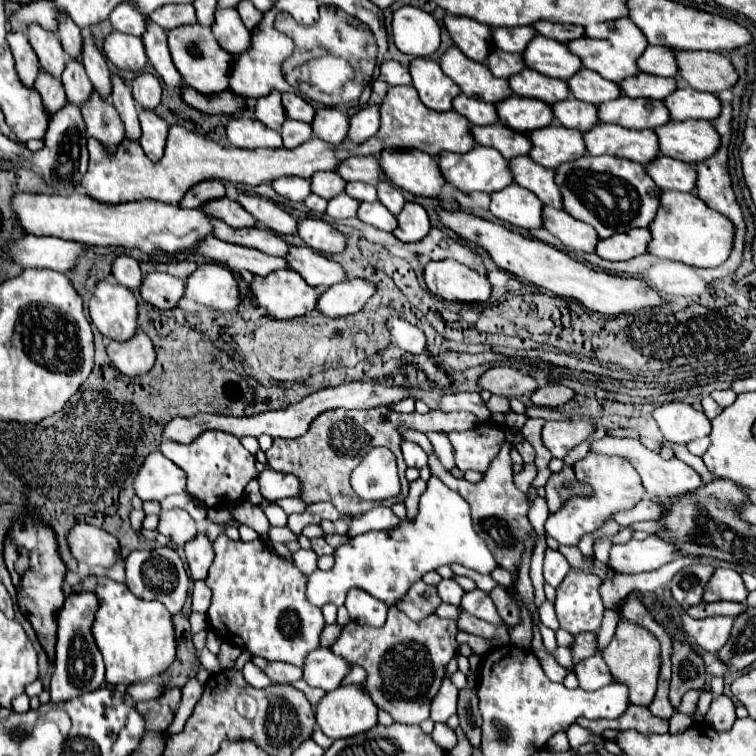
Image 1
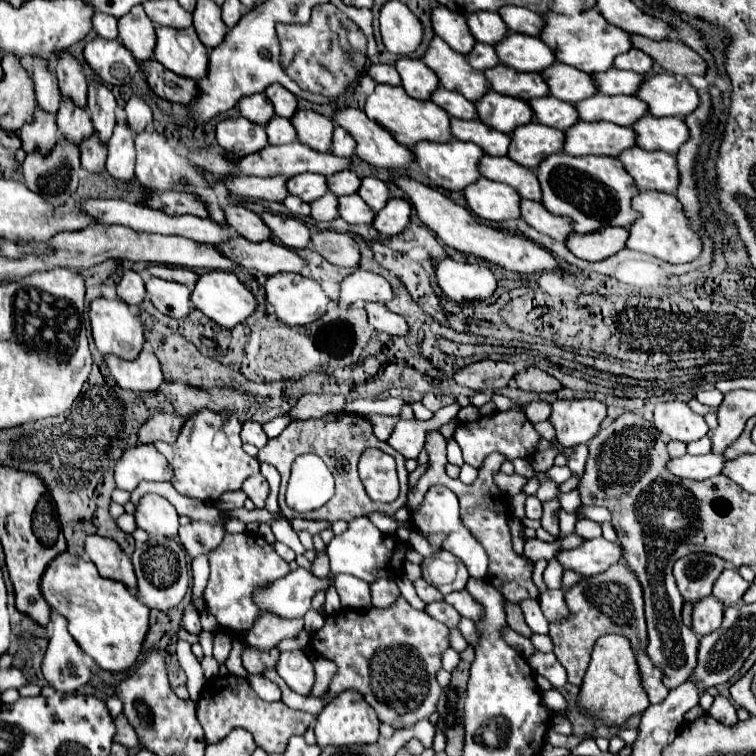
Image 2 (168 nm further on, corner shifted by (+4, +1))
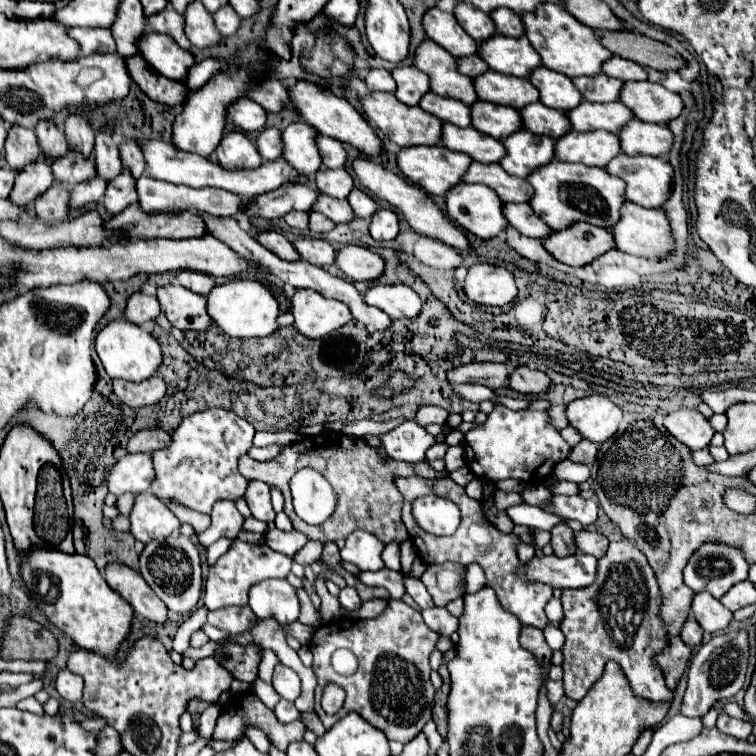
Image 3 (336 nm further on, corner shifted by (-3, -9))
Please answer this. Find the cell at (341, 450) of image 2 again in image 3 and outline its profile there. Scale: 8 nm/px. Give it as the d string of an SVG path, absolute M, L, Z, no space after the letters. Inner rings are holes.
M320 432L316 436L306 436L294 444L288 444L282 448L282 452L276 458L272 458L268 462L256 462L250 456L242 456L240 472L246 478L254 478L254 480L262 480L266 484L270 482L272 486L278 486L286 500L284 512L292 520L294 528L298 532L306 534L310 540L320 540L322 544L346 538L354 530L374 532L384 544L388 544L392 540L398 540L398 542L408 540L408 530L402 524L404 498L400 498L396 486L392 486L394 476L406 476L406 478L410 478L410 476L420 476L420 478L448 476L445 470L440 472L428 470L426 462L408 464L408 462L384 460L380 450L372 448L366 440L362 440L362 438L358 440L358 438L350 438L346 434L334 434L334 432ZM308 464L310 464L310 468L322 472L330 482L334 482L334 490L340 496L334 516L330 516L330 520L326 520L326 524L320 524L320 526L310 526L310 524L298 520L298 516L294 516L294 510L290 504L290 478L300 468L306 468Z

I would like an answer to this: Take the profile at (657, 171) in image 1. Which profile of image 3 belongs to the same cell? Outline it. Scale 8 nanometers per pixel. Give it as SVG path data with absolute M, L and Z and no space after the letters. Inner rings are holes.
M618 154L606 170L626 182L626 200L644 208L662 208L672 194L674 170L666 158Z

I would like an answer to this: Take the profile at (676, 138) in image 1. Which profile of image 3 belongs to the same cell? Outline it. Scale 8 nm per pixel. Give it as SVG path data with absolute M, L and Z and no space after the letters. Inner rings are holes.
M632 120L618 132L620 146L624 154L636 156L668 156L674 144L674 134L668 126L646 124L642 120Z

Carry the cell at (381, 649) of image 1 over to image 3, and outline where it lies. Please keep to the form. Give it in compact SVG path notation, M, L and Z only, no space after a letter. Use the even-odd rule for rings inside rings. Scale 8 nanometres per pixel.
M390 600L386 610L378 618L338 618L316 628L310 642L310 650L314 654L312 668L318 674L316 714L320 716L322 724L330 728L348 712L358 712L372 726L380 728L390 740L406 744L416 738L424 724L432 720L432 704L436 690L430 682L430 654L436 650L438 638L438 632L426 626L422 614L402 600ZM338 648L348 648L356 654L358 670L352 676L340 676L334 672L330 656ZM328 684L336 684L346 692L346 702L334 716L328 716L320 706L322 692Z

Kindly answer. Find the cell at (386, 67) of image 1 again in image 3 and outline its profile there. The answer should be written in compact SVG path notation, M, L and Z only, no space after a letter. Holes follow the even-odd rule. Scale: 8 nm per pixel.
M370 70L364 82L372 92L394 92L396 90L394 78L388 70Z

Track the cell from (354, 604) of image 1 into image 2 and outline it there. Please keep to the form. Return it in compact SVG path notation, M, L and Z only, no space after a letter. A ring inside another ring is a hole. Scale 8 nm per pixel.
M339 574L335 576L335 588L341 598L343 608L351 610L367 610L371 608L371 596L369 596L369 584L361 578Z

